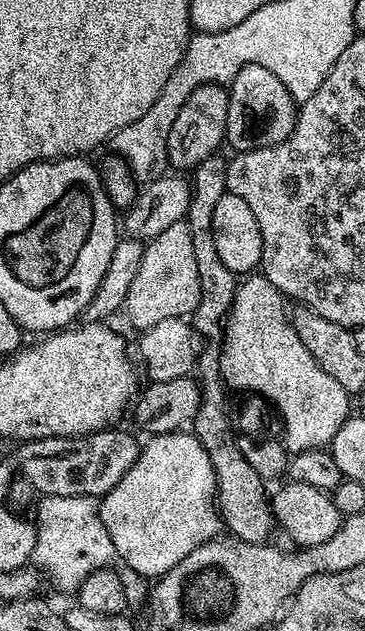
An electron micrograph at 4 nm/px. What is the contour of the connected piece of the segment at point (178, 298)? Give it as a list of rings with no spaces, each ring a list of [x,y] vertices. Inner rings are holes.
[[[186,220],[173,223],[152,241],[146,242],[141,255],[141,267],[129,283],[125,314],[135,331],[153,327],[165,319],[186,318],[194,314],[201,299],[201,283],[197,279],[197,262],[193,255],[193,235],[189,235]]]

